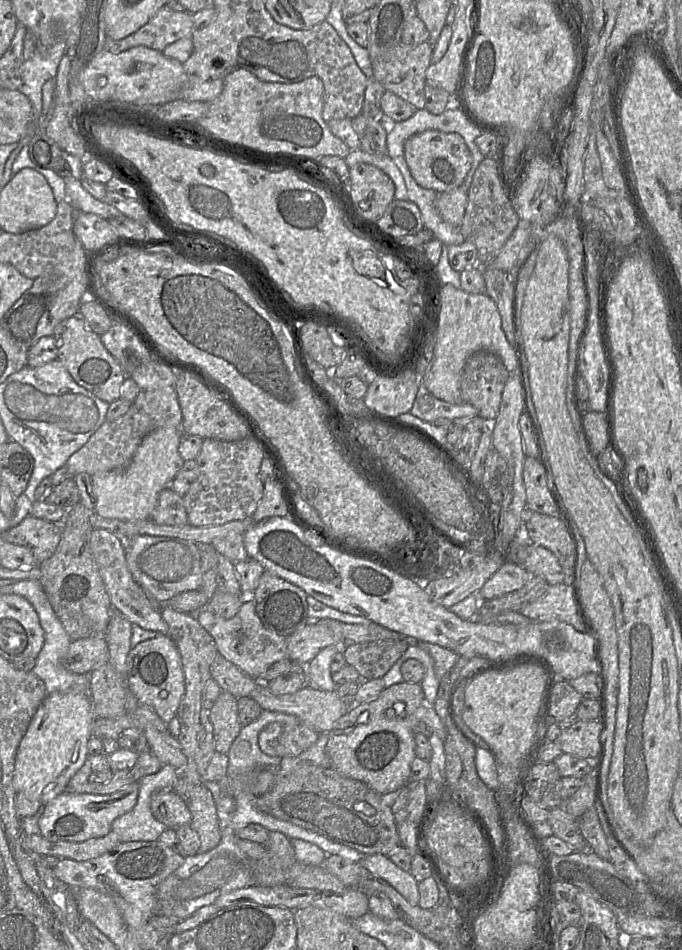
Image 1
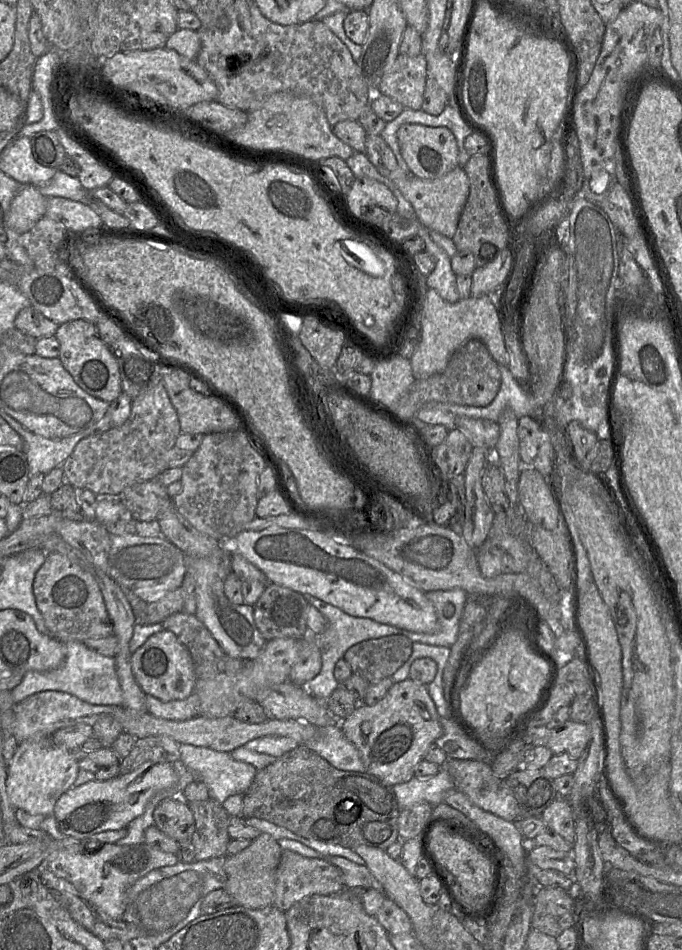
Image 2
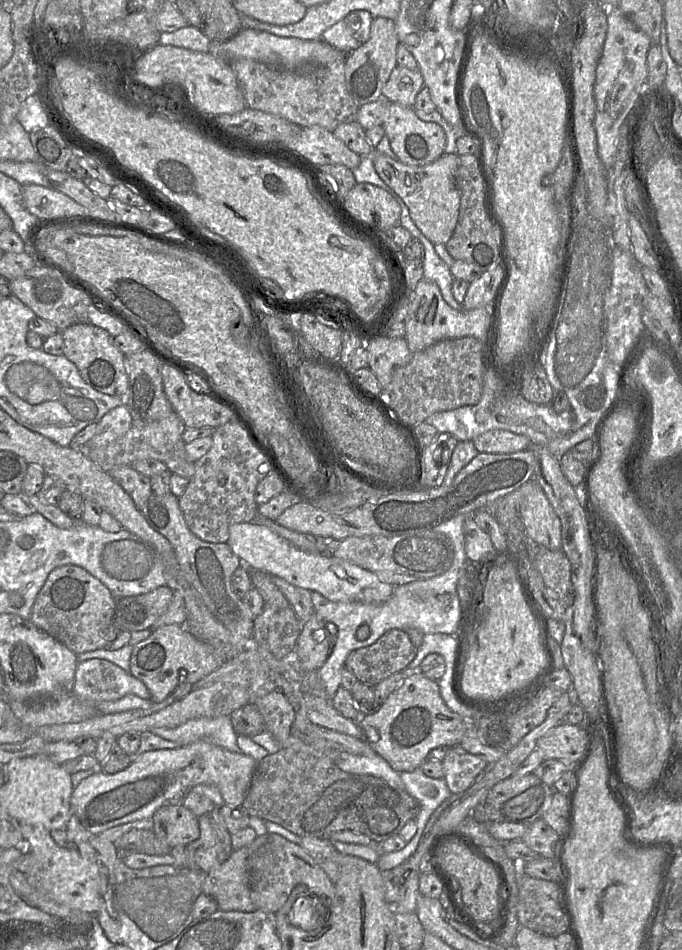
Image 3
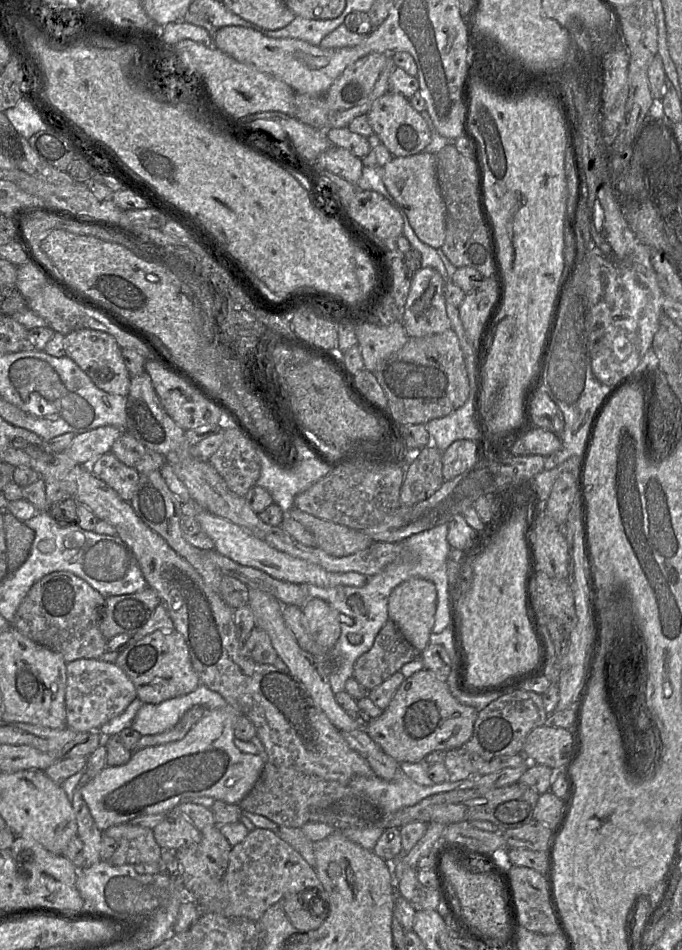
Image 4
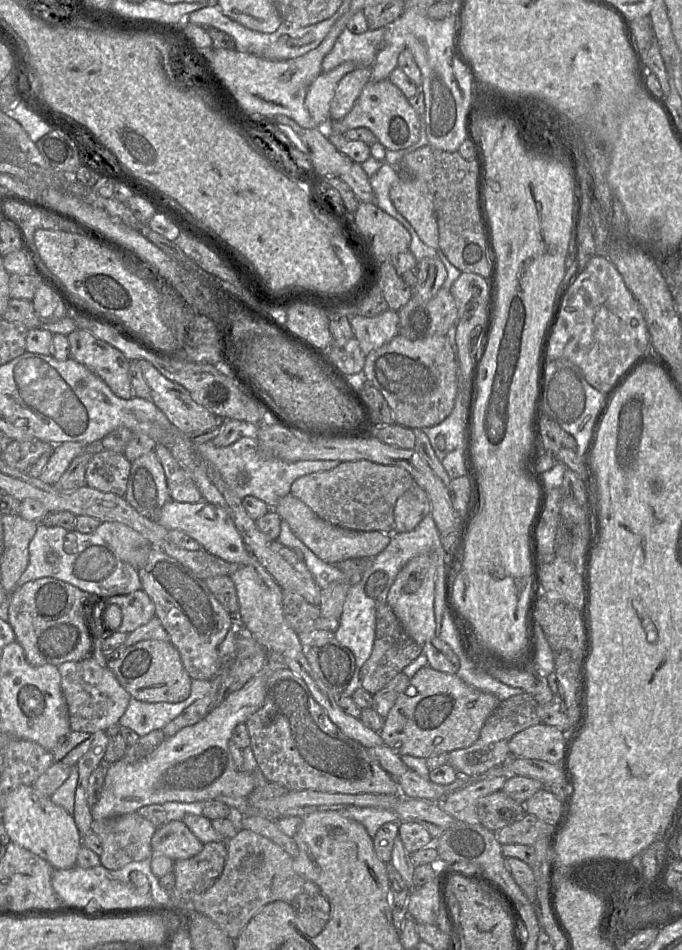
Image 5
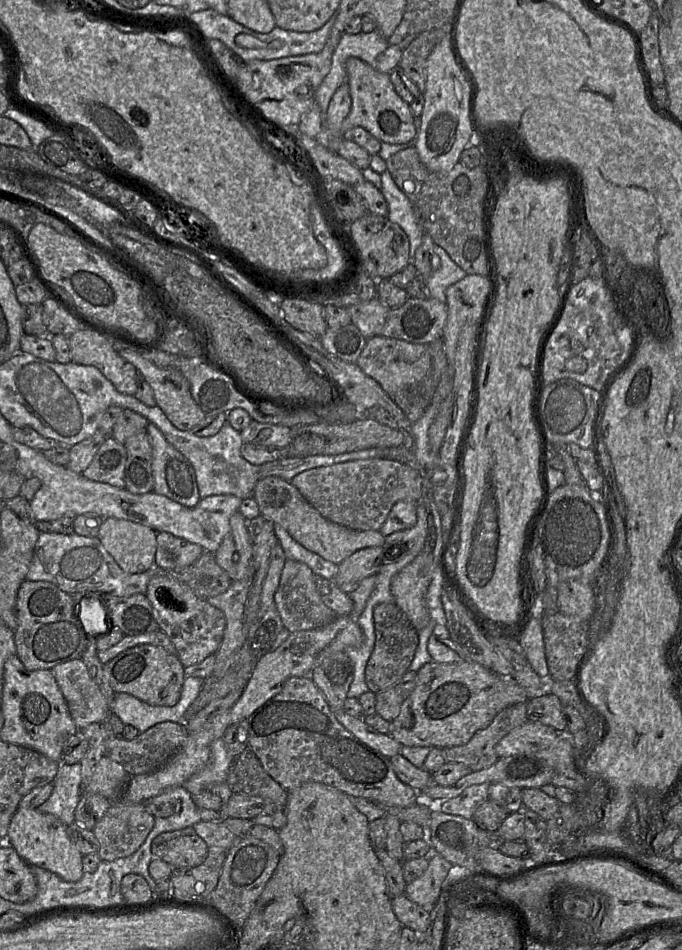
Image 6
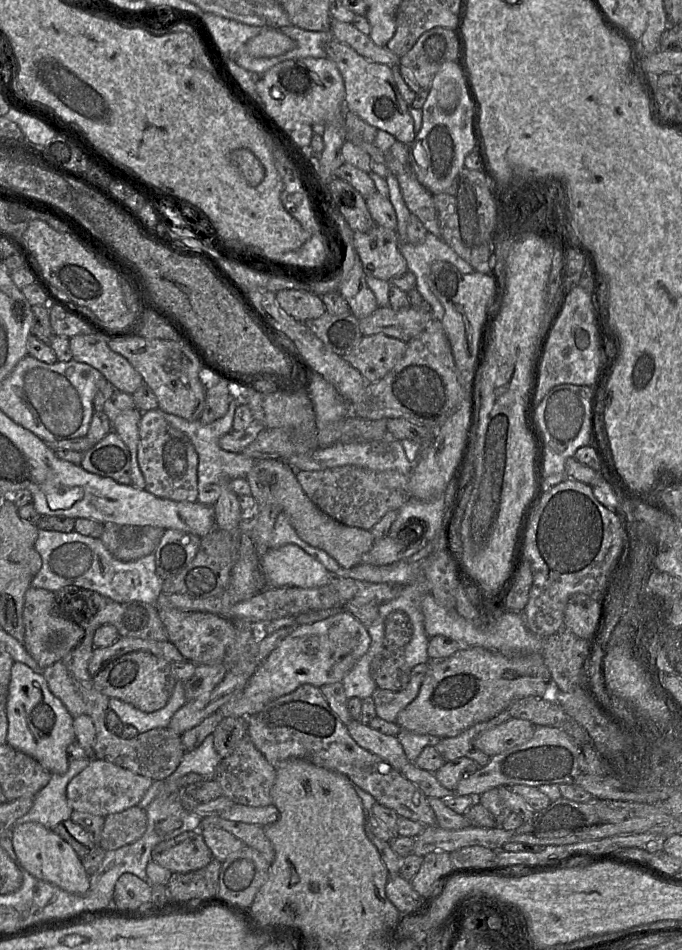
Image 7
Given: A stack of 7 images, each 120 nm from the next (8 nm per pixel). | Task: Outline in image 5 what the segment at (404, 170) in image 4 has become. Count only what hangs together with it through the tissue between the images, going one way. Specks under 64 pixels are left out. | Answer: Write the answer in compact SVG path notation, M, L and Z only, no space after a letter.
M400 178L392 185L389 196L396 210L411 224L421 241L431 248L440 249L433 201L424 182Z

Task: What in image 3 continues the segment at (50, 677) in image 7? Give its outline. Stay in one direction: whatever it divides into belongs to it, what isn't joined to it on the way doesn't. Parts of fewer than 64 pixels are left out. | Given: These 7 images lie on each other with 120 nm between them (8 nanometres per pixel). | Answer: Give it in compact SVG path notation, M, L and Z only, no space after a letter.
M101 659L79 662L71 693L82 701L115 701L126 695L151 700L146 686L119 666Z

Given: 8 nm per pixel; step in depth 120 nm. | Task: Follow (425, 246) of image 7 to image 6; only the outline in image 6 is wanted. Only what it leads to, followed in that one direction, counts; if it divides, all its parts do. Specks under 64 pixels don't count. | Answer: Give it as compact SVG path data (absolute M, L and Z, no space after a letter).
M434 244L434 251L440 258L440 267L428 279L424 279L424 283L429 297L446 303L447 288L463 279L467 273L451 259L441 246Z

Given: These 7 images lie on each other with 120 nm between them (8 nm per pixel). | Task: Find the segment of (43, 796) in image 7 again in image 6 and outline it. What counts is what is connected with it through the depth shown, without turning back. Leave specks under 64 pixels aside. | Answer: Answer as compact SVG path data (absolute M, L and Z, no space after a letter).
M59 763L51 796L37 810L50 814L68 826L75 823L75 810L81 798L81 765Z

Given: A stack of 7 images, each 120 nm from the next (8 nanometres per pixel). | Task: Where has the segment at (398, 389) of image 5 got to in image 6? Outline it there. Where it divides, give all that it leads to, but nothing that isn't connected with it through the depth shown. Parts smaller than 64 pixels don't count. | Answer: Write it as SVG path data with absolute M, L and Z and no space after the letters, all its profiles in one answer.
M376 335L367 339L356 364L365 374L378 382L389 396L392 396L399 391L407 391L425 378L431 367L430 347L429 344L410 343Z

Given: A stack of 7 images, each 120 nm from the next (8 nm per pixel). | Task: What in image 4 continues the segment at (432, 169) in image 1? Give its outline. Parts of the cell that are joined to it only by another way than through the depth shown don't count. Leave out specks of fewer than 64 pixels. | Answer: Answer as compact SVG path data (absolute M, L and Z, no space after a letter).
M388 91L373 101L367 119L374 133L381 143L394 157L407 157L421 153L431 142L431 131L427 122L421 117L409 102L400 93Z

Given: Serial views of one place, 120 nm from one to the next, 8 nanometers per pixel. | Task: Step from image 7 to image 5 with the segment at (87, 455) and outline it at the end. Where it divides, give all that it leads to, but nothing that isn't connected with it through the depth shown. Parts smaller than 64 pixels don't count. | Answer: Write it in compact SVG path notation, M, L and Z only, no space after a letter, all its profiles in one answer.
M102 449L95 453L86 469L86 486L124 497L131 462L123 453Z

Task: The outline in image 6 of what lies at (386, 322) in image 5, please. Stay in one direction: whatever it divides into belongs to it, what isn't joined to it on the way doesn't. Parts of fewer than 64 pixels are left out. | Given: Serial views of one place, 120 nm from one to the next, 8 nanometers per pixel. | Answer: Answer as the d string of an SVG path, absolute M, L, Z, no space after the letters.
M379 297L349 306L347 309L351 322L366 339L380 335L390 311Z

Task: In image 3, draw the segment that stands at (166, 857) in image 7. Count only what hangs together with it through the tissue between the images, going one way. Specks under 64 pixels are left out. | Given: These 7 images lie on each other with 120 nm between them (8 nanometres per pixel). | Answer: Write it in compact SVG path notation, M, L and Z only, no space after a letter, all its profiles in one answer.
M182 804L163 807L152 819L153 833L170 848L187 846L199 837L198 817Z

